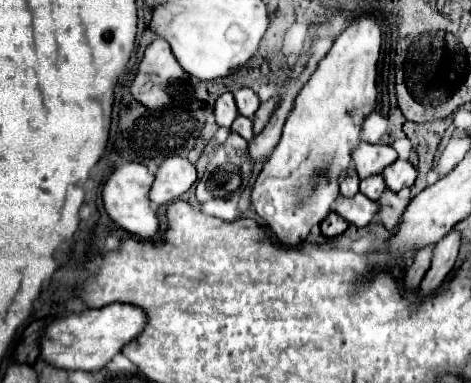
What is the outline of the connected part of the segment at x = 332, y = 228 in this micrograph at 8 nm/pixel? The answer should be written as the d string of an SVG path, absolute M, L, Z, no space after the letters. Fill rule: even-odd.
M329 212L329 216L323 220L323 224L321 224L321 234L323 236L327 236L327 238L333 238L333 236L339 236L339 234L343 234L345 230L347 230L347 222L339 216L339 214L335 214L335 212Z

